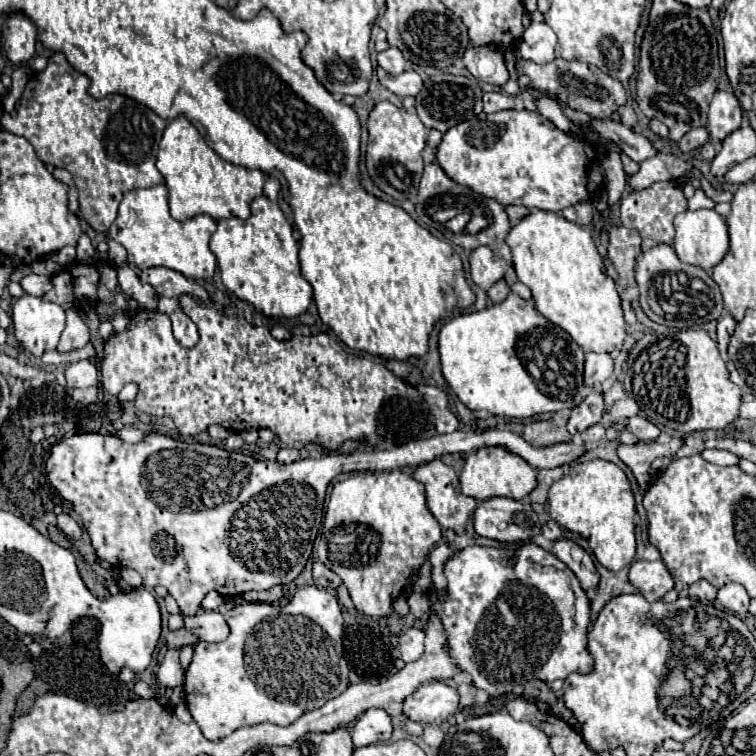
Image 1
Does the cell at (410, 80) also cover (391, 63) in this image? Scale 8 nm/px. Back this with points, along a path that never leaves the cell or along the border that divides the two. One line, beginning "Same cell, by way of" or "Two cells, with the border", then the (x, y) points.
Two cells, with the border (376, 66), (380, 66), (382, 69), (384, 69), (384, 71), (386, 71), (386, 73), (389, 73), (390, 75), (402, 74), (408, 68)

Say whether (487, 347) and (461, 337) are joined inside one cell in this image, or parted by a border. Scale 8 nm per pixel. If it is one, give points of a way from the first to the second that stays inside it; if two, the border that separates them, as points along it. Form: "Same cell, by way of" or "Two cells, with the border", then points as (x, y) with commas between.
Same cell, by way of (473, 343)

